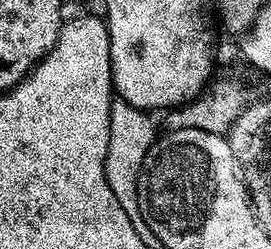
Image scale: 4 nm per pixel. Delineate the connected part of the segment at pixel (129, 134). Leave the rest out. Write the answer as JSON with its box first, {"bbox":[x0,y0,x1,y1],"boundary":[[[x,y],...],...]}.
{"bbox":[104,97,158,231],"boundary":[[[113,97],[110,108],[110,140],[106,148],[104,171],[106,172],[106,180],[110,184],[110,192],[114,192],[114,196],[129,216],[130,222],[139,231],[143,231],[144,226],[146,226],[144,208],[141,202],[142,175],[145,173],[146,163],[158,142],[156,126],[148,118],[151,117],[142,116],[141,111],[132,107],[125,98]]]}

